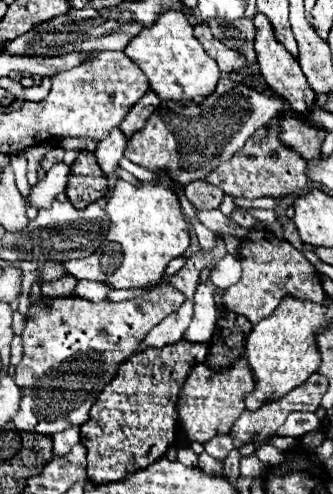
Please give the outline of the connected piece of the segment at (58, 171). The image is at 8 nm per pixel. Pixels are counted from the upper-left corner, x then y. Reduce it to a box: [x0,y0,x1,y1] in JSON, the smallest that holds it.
[28,164,70,208]

